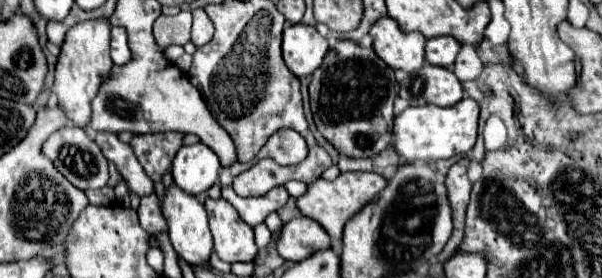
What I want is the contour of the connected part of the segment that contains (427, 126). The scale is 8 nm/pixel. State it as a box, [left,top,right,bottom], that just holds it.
[393,97,479,163]

